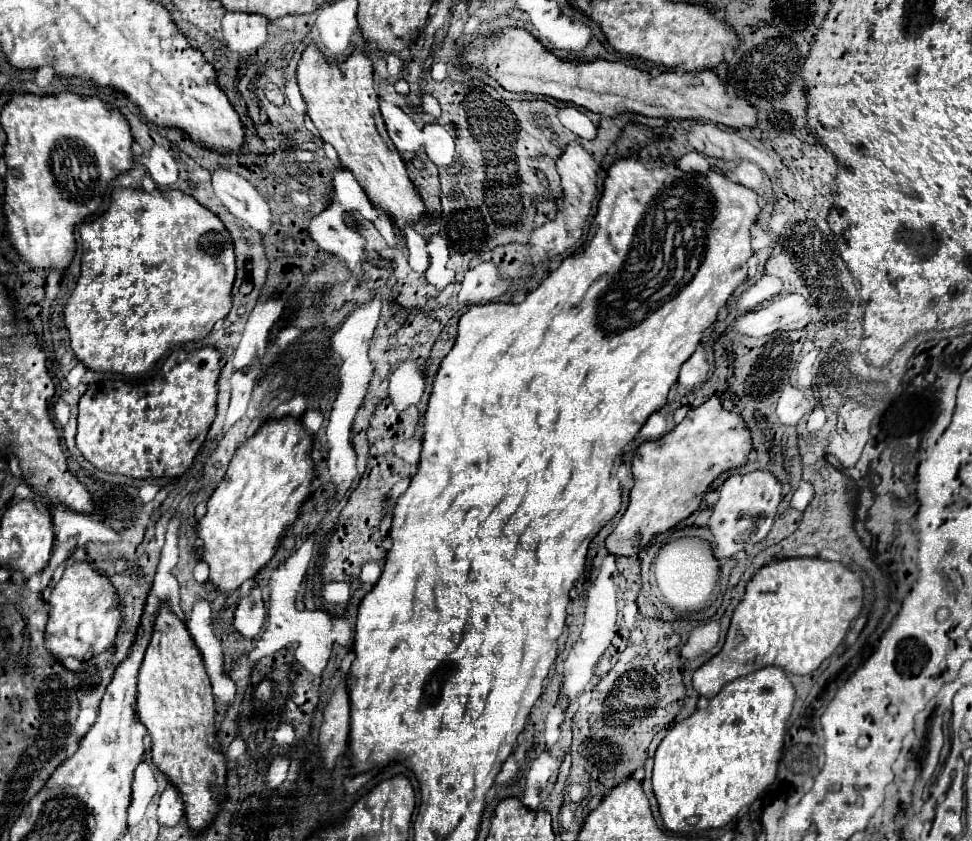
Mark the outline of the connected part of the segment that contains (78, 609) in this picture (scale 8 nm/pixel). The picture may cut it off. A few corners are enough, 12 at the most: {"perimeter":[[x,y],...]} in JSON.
{"perimeter":[[89,561],[51,593],[45,645],[59,661],[113,645],[119,595]]}

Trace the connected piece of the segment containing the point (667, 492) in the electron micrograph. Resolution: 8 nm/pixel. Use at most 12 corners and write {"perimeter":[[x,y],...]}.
{"perimeter":[[717,397],[631,461],[605,547],[637,555],[743,467],[751,435]]}

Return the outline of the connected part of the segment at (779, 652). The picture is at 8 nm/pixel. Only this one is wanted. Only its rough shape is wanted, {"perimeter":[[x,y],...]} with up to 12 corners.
{"perimeter":[[819,557],[747,583],[723,649],[693,673],[711,699],[769,665],[815,671],[863,607]]}

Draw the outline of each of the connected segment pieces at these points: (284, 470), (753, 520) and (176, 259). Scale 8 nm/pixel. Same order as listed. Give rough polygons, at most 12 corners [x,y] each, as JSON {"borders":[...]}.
{"borders":[[[301,419],[235,451],[197,525],[217,591],[275,555],[311,493]],[[735,473],[719,487],[709,529],[729,559],[769,533],[781,483]],[[183,191],[81,227],[75,357],[147,375],[231,311],[233,241]]]}

